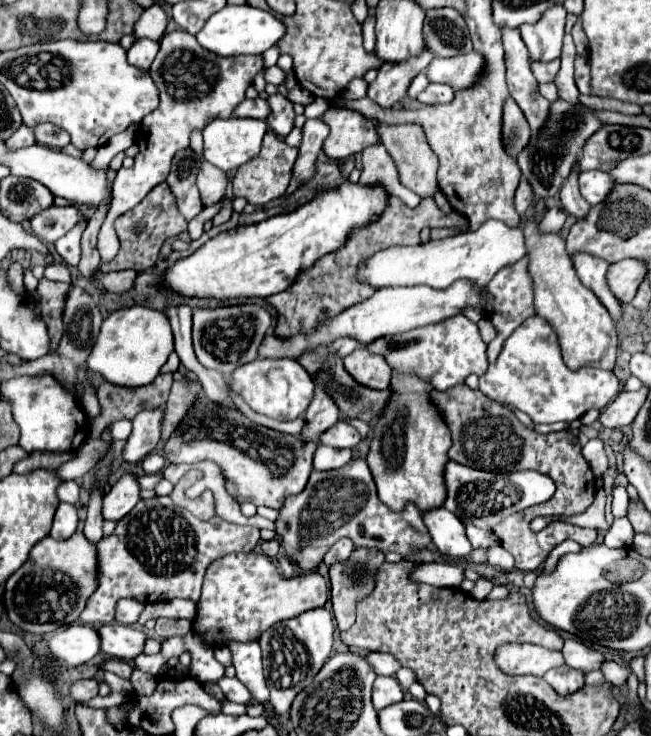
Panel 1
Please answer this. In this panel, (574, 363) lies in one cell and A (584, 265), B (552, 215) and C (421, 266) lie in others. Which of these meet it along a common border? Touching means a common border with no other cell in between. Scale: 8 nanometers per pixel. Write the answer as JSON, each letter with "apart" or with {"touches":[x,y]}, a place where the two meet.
{"A":{"touches":[592,292]},"B":{"touches":[545,233]},"C":{"touches":[525,238]}}

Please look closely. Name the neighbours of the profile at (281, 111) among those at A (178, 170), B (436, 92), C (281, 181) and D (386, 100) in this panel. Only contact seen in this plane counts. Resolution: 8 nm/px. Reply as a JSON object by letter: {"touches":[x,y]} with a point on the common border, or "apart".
{"A":"apart","B":"apart","C":{"touches":[275,134]},"D":"apart"}

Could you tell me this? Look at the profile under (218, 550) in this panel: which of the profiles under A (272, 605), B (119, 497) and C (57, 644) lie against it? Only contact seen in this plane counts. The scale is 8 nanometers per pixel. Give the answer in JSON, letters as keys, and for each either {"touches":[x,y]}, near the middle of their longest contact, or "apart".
{"A":{"touches":[217,559]},"B":{"touches":[129,511]},"C":{"touches":[88,623]}}

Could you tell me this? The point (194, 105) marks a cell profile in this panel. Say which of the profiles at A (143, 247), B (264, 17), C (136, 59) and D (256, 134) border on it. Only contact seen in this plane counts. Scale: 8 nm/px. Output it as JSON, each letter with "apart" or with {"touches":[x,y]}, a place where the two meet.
{"A":{"touches":[139,201]},"B":{"touches":[222,56]},"C":{"touches":[155,55]},"D":{"touches":[214,119]}}

